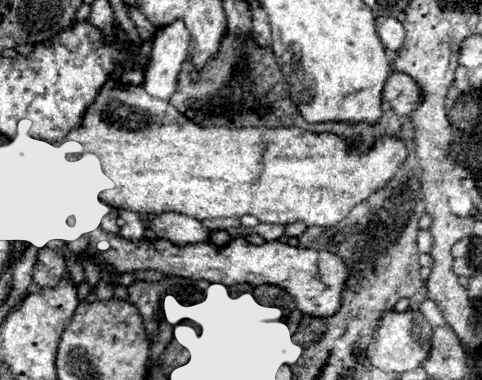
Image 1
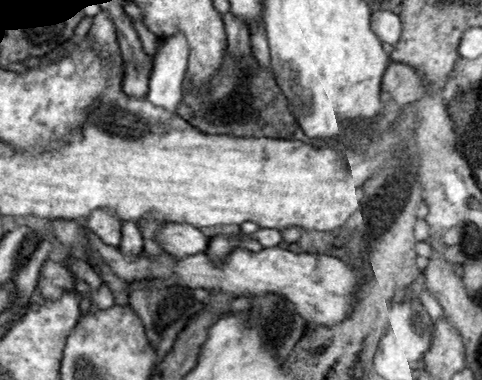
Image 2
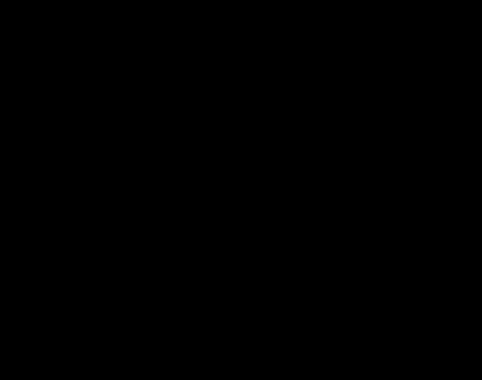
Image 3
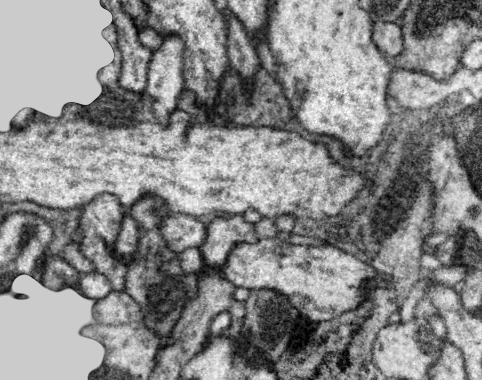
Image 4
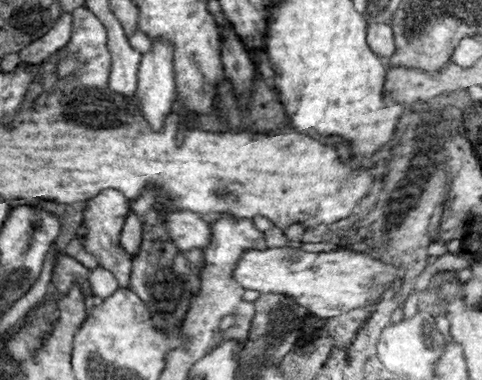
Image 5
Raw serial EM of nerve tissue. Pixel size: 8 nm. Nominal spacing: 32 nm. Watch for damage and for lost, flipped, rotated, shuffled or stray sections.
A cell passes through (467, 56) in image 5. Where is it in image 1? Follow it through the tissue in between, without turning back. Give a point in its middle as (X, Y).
(474, 50)

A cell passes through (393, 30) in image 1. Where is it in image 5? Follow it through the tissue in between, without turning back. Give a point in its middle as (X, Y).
(381, 39)

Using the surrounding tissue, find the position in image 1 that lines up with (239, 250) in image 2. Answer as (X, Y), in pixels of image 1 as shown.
(239, 243)

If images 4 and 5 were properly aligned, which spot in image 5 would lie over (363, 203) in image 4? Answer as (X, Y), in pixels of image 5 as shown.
(374, 200)

